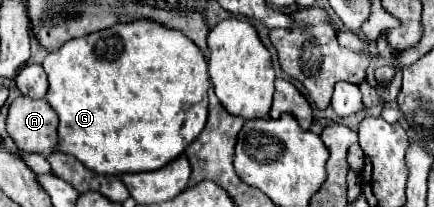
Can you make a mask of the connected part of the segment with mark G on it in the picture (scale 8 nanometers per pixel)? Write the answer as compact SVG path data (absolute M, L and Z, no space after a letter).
M140 19L140 21L134 21L134 23L118 23L118 25L110 27L110 29L98 31L98 33L90 33L90 35L84 35L84 37L78 37L78 39L70 39L70 41L66 41L62 45L60 51L54 51L54 53L46 55L42 67L44 67L48 79L46 101L50 103L50 107L60 117L56 151L74 155L78 161L82 161L94 173L100 173L100 175L122 175L122 173L140 173L140 171L162 169L170 161L178 159L184 153L184 149L192 141L196 141L196 137L204 129L204 123L206 123L206 117L208 117L208 95L206 95L206 91L208 91L208 85L210 85L206 57L202 55L202 51L184 33L174 31L174 29L166 29L160 23Z

